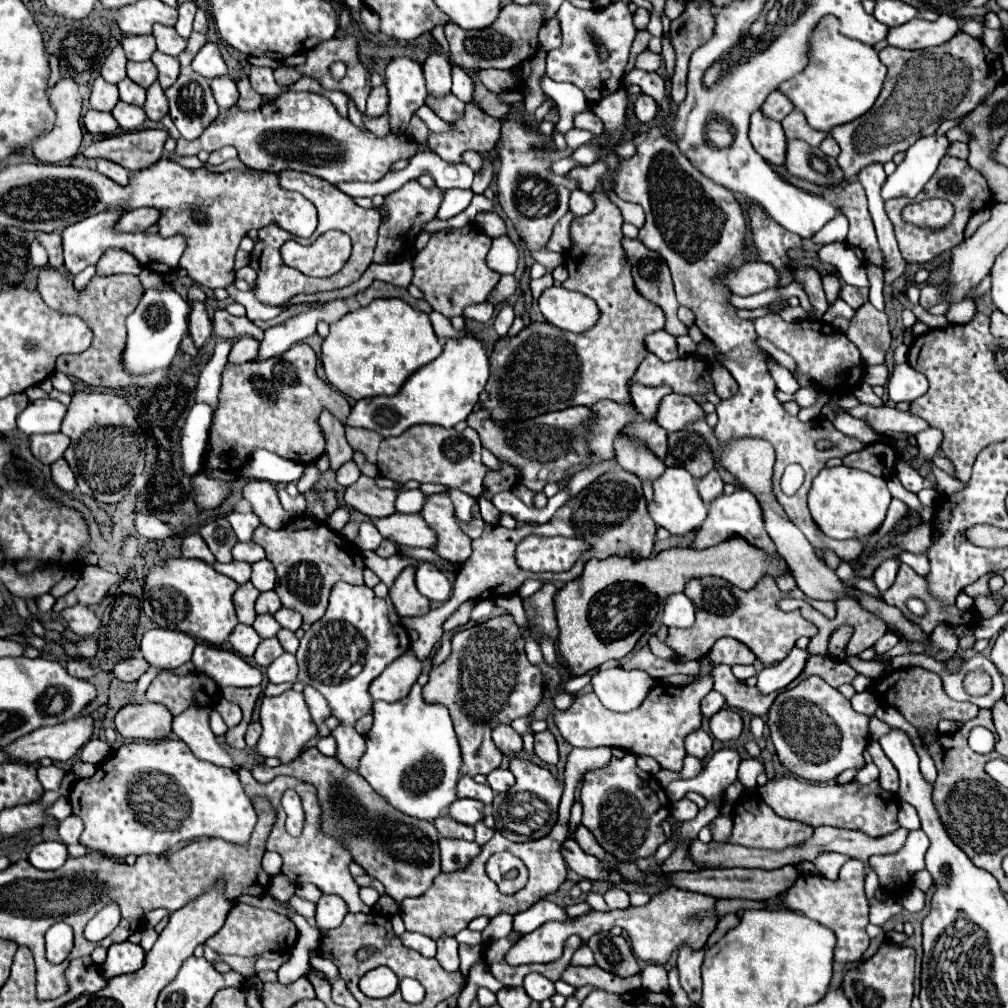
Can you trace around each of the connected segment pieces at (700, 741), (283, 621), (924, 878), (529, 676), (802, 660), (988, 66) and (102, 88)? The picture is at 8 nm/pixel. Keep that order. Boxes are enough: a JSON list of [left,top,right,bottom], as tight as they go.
[[684,728,712,760],[274,606,302,632],[912,870,934,892],[424,614,542,774],[758,648,810,694],[830,32,1006,182],[90,76,118,112]]

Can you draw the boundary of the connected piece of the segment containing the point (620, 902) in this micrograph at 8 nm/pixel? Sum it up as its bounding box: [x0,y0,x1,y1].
[604,886,630,910]

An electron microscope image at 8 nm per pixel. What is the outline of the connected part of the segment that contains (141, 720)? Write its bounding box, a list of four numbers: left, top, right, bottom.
[116,704,172,740]

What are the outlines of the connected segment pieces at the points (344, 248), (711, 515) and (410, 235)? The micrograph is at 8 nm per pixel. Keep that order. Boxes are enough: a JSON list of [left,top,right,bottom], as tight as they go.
[[280,230,352,278],[688,490,774,554],[373,180,444,262]]

